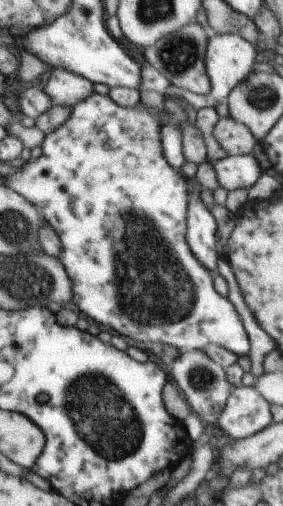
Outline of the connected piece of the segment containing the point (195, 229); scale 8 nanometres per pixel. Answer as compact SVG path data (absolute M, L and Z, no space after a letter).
M190 178L187 181L187 194L189 197L189 204L187 205L187 242L193 254L200 260L200 263L204 264L212 274L217 274L216 262L219 259L218 251L216 251L216 242L218 239L215 234L217 233L216 220L210 210L204 206L202 199L200 198L200 192L202 187L195 178Z

